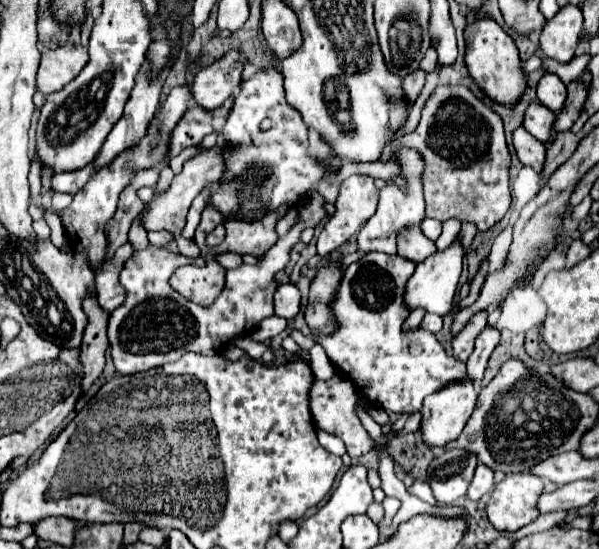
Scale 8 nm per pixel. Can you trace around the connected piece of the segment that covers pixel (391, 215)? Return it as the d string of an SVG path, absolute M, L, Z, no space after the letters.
M402 149L400 151L400 163L402 163L402 173L408 177L408 191L402 191L400 187L396 187L392 181L380 191L380 203L378 203L378 211L374 213L374 217L362 227L360 235L358 235L358 249L364 253L370 251L384 251L394 255L396 253L396 235L402 229L408 227L418 227L424 219L424 199L422 199L422 183L420 183L420 175L424 169L422 159L418 157L416 151L412 149Z

